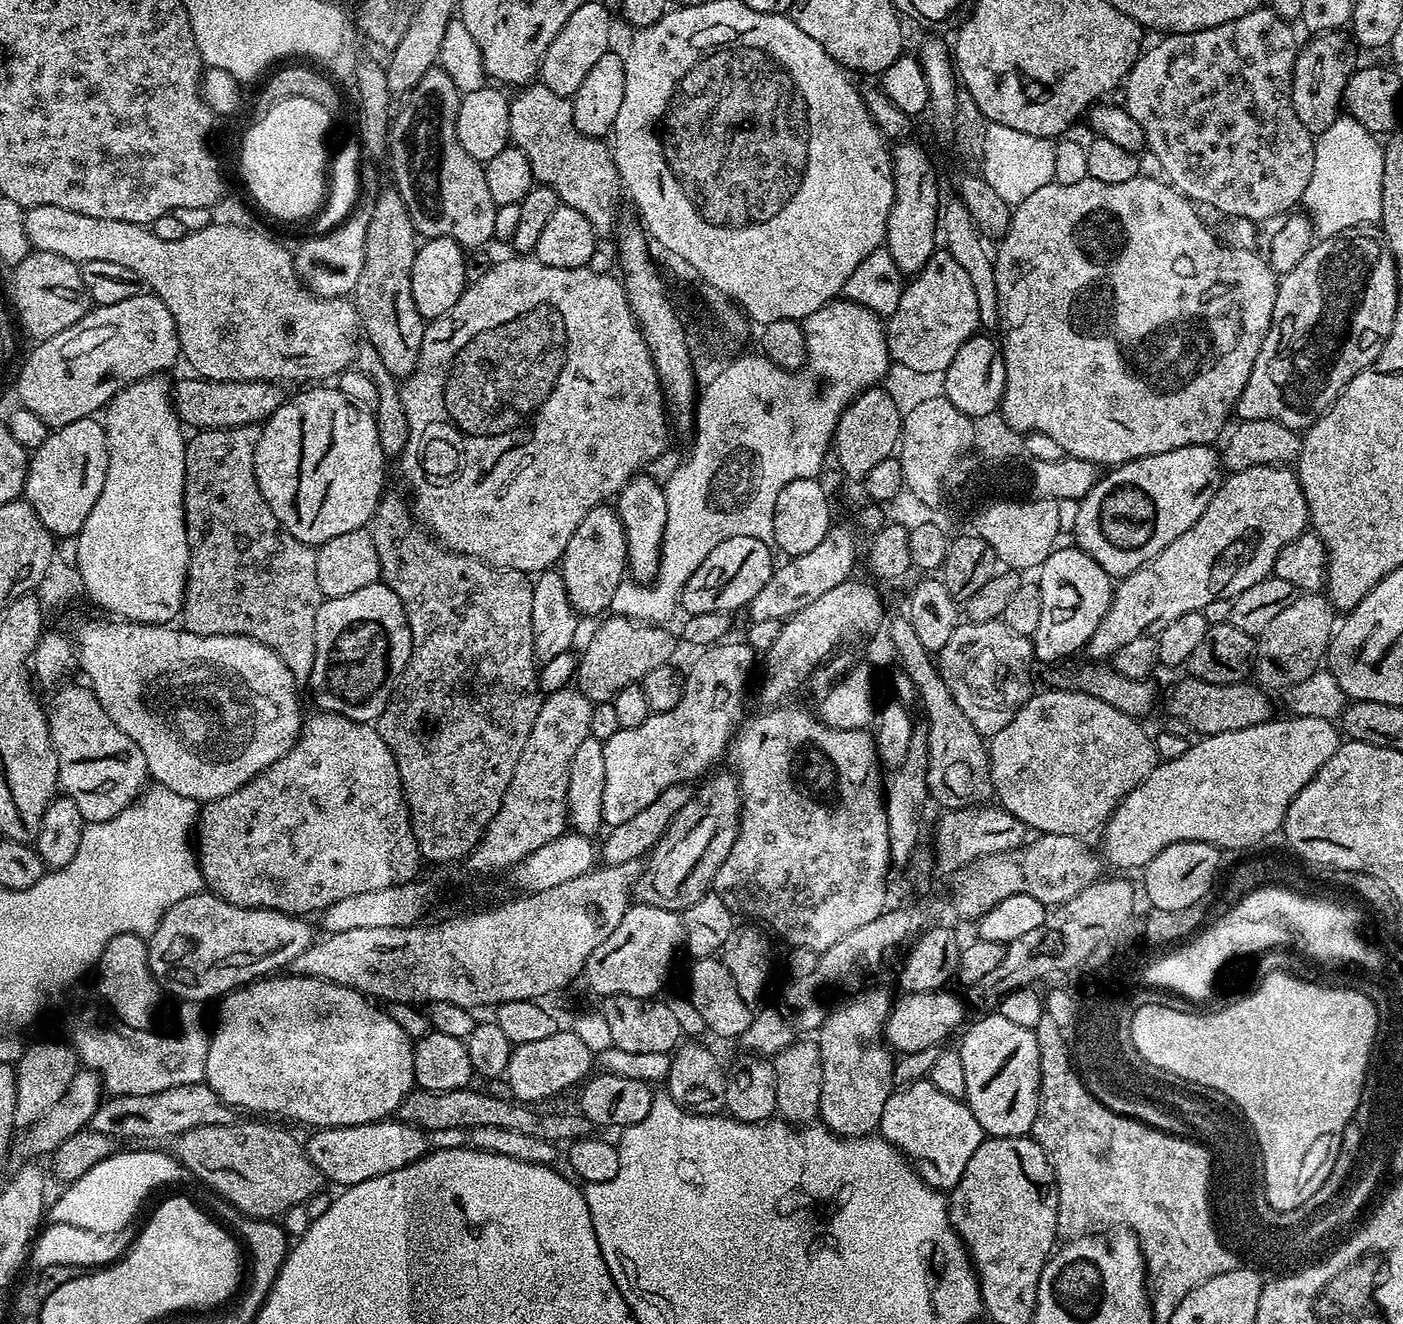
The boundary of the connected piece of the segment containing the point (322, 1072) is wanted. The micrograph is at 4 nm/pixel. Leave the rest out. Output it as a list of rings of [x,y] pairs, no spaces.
[[[272,974],[267,978],[261,978],[246,984],[242,988],[235,988],[227,996],[219,1001],[220,1021],[216,1024],[216,1033],[211,1033],[206,1054],[206,1070],[204,1079],[208,1087],[222,1098],[222,1102],[233,1110],[245,1108],[245,1113],[261,1112],[261,1117],[276,1118],[281,1116],[284,1120],[293,1120],[296,1124],[309,1124],[309,1129],[345,1128],[346,1126],[358,1126],[359,1124],[372,1124],[376,1120],[389,1119],[395,1113],[396,1107],[406,1098],[416,1084],[414,1074],[414,1054],[412,1053],[414,1041],[407,1036],[394,1022],[394,1018],[387,1011],[384,1012],[375,999],[369,998],[357,988],[347,988],[341,984],[335,984],[329,980],[319,980],[309,976],[297,976],[295,974]]]

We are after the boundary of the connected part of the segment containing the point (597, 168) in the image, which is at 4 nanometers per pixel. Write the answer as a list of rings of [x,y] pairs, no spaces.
[[[533,82],[521,87],[520,92],[510,100],[510,130],[508,135],[511,143],[524,151],[530,158],[532,178],[536,184],[545,184],[546,187],[558,194],[561,204],[570,206],[582,214],[590,222],[597,237],[611,233],[617,227],[616,211],[620,208],[620,196],[622,200],[622,185],[618,166],[612,157],[612,149],[603,139],[582,134],[574,126],[574,114],[572,113],[572,101],[562,94],[554,94],[542,82]]]

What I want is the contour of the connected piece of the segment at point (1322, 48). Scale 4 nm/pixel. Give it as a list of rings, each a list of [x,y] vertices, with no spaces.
[[[1340,30],[1313,35],[1312,41],[1305,48],[1303,45],[1296,53],[1292,71],[1292,101],[1298,114],[1298,122],[1302,122],[1302,126],[1306,126],[1306,130],[1313,134],[1324,132],[1326,126],[1330,126],[1330,122],[1341,115],[1344,91],[1358,67],[1356,56],[1352,53],[1353,41],[1344,35]]]

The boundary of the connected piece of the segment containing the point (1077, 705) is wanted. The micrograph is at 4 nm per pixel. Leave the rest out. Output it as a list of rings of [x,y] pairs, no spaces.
[[[1063,690],[1064,692],[1040,692],[1037,691],[1027,700],[1026,703],[1014,714],[1014,718],[998,734],[990,737],[990,743],[987,745],[989,774],[992,779],[992,791],[999,807],[1004,808],[1014,818],[1018,818],[1024,824],[1025,829],[1033,833],[1046,835],[1072,835],[1081,838],[1087,837],[1087,832],[1103,829],[1108,819],[1112,817],[1112,812],[1122,802],[1130,790],[1134,790],[1141,784],[1150,773],[1156,768],[1158,757],[1156,754],[1156,745],[1153,737],[1148,736],[1148,732],[1143,728],[1141,721],[1130,714],[1122,714],[1122,710],[1114,710],[1114,706],[1109,706],[1107,702],[1102,702],[1085,692],[1073,692]]]

